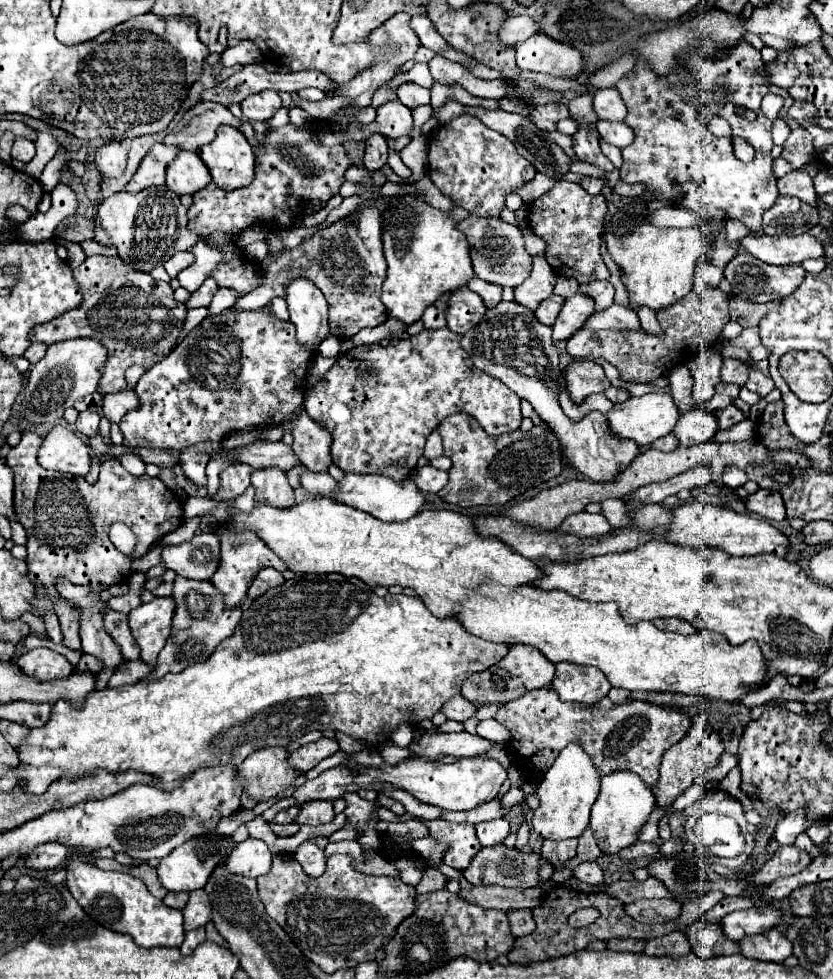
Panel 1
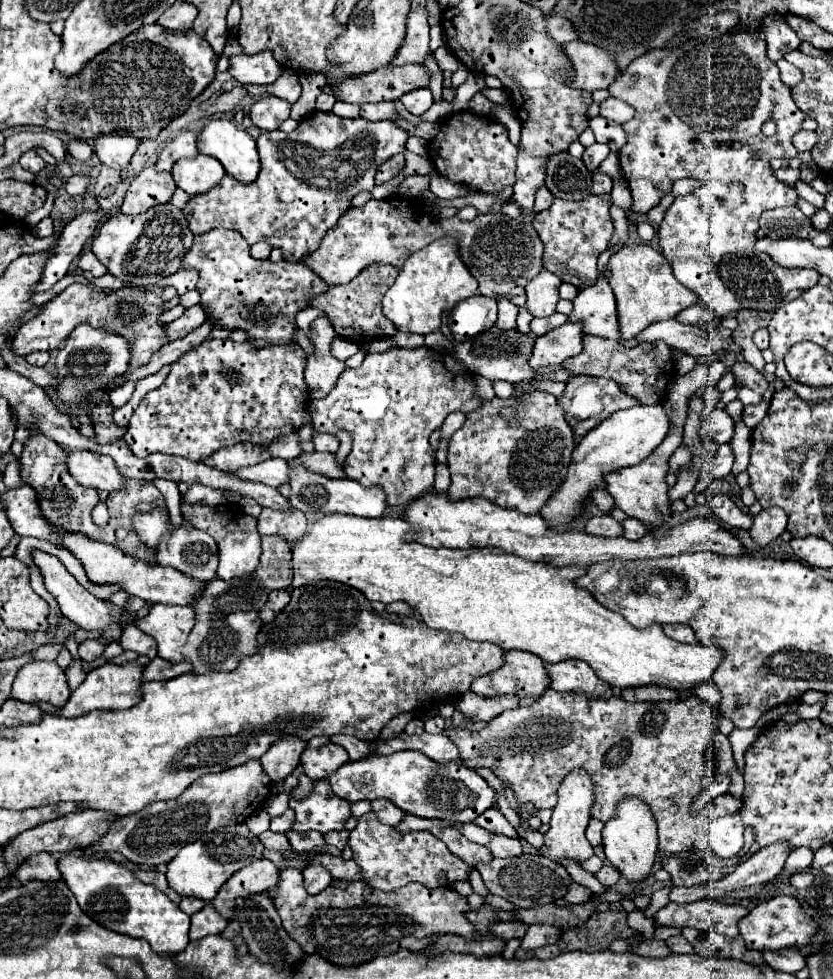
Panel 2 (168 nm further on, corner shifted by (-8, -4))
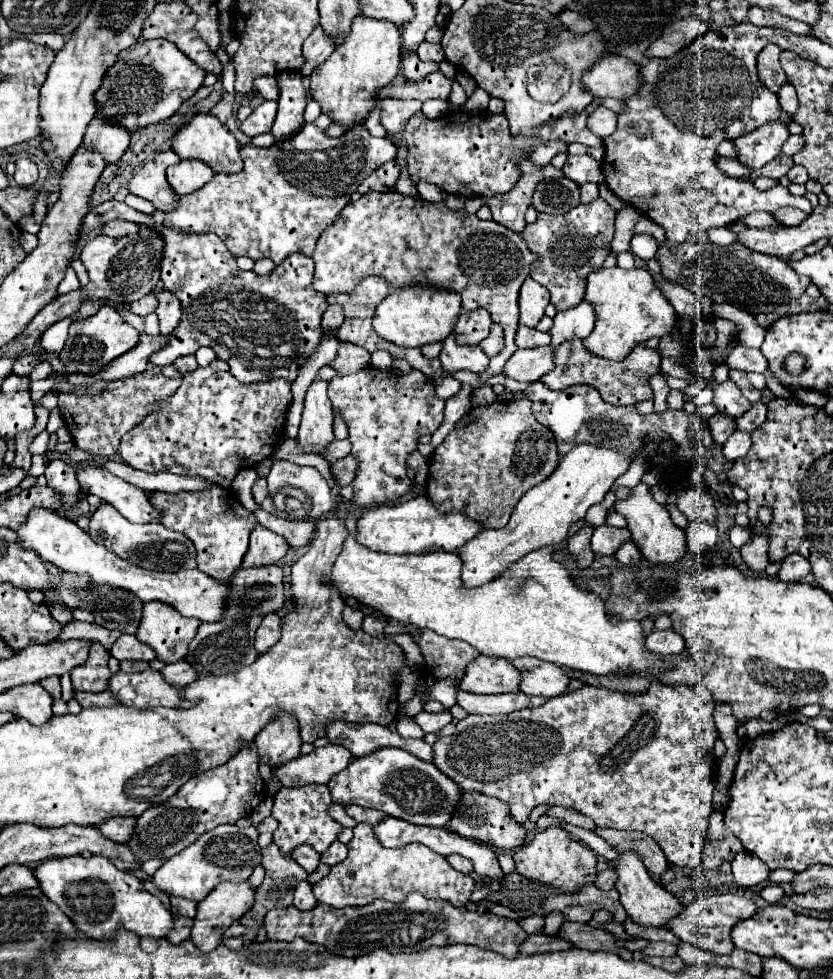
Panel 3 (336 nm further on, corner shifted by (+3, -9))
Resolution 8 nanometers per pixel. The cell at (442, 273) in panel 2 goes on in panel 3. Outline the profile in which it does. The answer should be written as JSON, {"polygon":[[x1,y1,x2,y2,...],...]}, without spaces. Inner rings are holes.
{"polygon":[[412,284,396,288,388,294,374,312,374,330,400,346,424,346,430,342,442,342,450,332,456,316,462,314,462,298,454,290,432,288,428,284]]}

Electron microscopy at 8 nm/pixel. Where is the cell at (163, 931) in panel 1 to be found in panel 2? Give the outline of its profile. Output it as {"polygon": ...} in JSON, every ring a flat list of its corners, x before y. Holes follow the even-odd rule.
{"polygon":[[83,853,61,855,57,859,57,863,59,863,61,879,67,883,71,893,77,897,77,903,79,903,81,911,85,915,89,915,101,927,111,929,111,931,121,933,121,935,127,935,127,937,145,939,157,955,179,953,179,951,183,951,187,947,187,943,189,943,189,915,183,913,163,891,139,881,131,867,119,865,119,863,111,861,109,857,87,857]]}

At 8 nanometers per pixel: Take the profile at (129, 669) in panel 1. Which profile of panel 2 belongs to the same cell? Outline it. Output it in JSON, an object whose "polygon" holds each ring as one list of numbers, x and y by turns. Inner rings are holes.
{"polygon":[[155,657,143,671,143,679,145,681,167,681,167,679,175,679,179,675,191,673,191,663,181,661,181,663,167,663,165,659]]}

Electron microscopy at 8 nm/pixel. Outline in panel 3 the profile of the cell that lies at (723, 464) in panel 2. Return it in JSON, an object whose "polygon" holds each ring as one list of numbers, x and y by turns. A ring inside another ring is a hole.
{"polygon":[[734,432,728,440,726,440,726,444,724,444,724,458,728,460,728,462,732,462,732,460,738,460,738,458,744,458,746,456,746,452,748,452,748,448,750,448,750,436,748,434,744,434,744,432]]}

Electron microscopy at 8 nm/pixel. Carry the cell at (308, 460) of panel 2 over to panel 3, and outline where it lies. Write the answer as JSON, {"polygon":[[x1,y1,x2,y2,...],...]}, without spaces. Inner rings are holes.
{"polygon":[[352,456,340,458,338,462,332,464,330,470,332,470,334,482,338,482,340,486,348,486,352,482,352,472,356,470,356,460,352,460]]}

